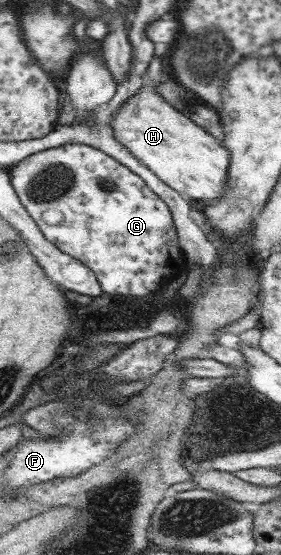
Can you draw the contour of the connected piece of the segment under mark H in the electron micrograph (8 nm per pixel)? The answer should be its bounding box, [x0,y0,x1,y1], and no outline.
[110,48,228,203]

